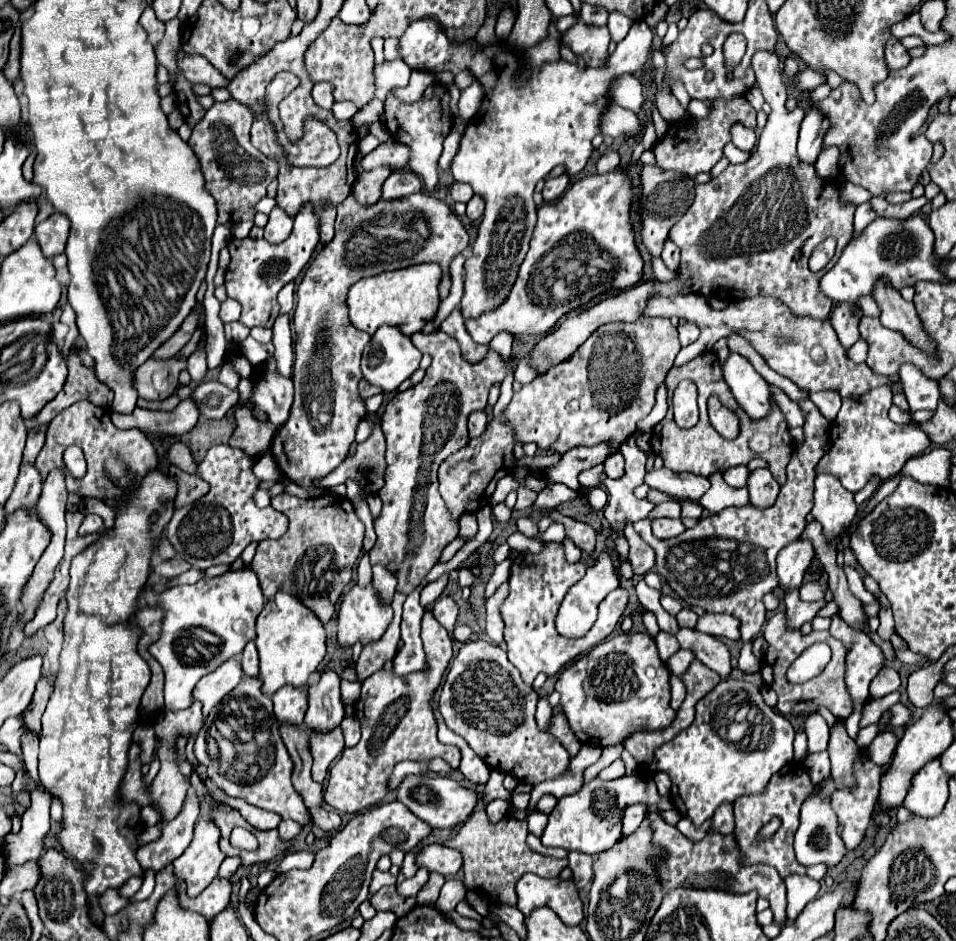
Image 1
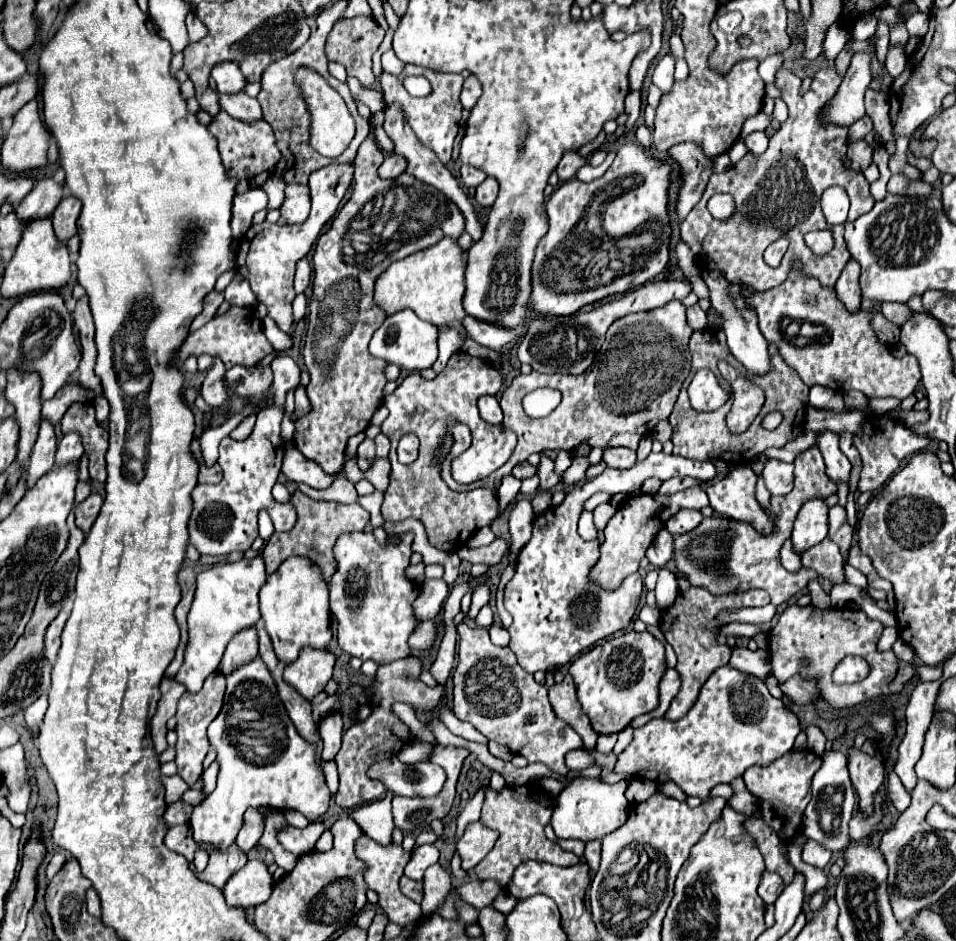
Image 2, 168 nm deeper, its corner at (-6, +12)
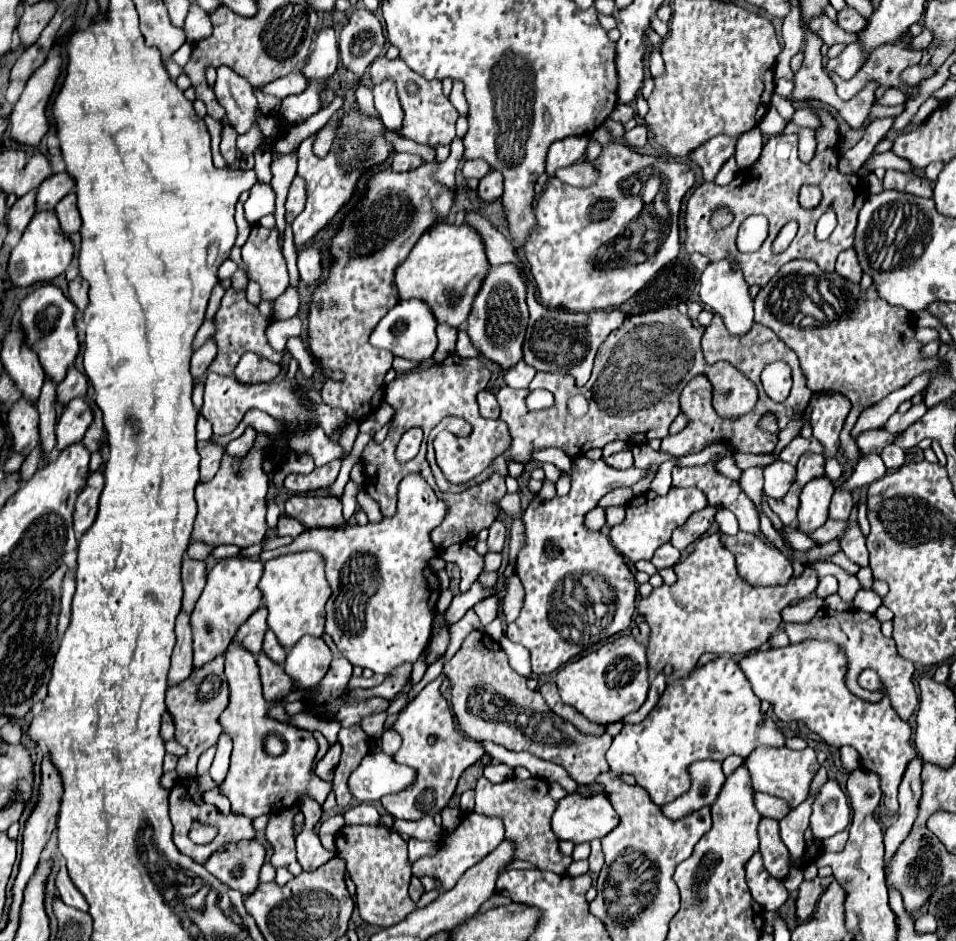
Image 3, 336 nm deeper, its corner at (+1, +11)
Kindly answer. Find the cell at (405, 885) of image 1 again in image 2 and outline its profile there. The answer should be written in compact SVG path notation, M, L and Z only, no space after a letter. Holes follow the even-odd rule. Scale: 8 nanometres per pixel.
M422 845L416 849L416 853L412 855L410 863L406 865L406 871L404 875L410 877L410 879L416 879L420 881L424 877L424 871L434 865L438 861L438 849L436 845Z

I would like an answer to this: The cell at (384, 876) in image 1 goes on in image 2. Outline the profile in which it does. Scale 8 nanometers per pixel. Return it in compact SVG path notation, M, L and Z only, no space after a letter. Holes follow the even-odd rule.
M364 835L356 843L356 855L368 865L368 871L366 871L366 877L364 877L366 885L378 893L378 905L384 909L388 919L392 923L398 923L398 925L408 925L408 923L418 921L422 917L420 905L406 899L398 889L398 881L404 875L404 867L406 867L408 859L410 859L410 853L406 853L400 845L394 845L394 843L388 845L388 847L382 847L380 843L376 843L376 841L372 841L370 837Z

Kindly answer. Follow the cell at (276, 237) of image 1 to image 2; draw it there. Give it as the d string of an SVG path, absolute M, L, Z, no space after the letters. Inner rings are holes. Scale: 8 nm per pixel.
M288 185L286 197L280 207L280 215L288 225L304 223L310 213L310 191L308 185Z

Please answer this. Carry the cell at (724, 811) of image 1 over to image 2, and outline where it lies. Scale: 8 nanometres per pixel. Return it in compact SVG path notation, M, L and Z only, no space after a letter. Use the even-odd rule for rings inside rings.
M734 779L734 783L730 783L730 787L734 789L734 795L728 799L728 805L744 815L752 815L752 811L756 811L756 807L758 807L758 799L746 789L744 781Z

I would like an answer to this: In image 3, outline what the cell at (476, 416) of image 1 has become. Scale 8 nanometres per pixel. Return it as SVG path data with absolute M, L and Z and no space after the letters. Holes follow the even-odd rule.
M483 390L477 394L477 404L479 404L479 412L483 418L499 418L499 404L493 392Z

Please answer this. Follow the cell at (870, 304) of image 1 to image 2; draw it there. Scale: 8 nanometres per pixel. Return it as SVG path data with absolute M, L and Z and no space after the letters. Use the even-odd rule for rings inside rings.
M880 303L880 311L882 311L882 315L884 315L888 321L896 323L898 327L900 327L906 319L910 319L910 309L908 309L908 305L904 305L904 303Z

